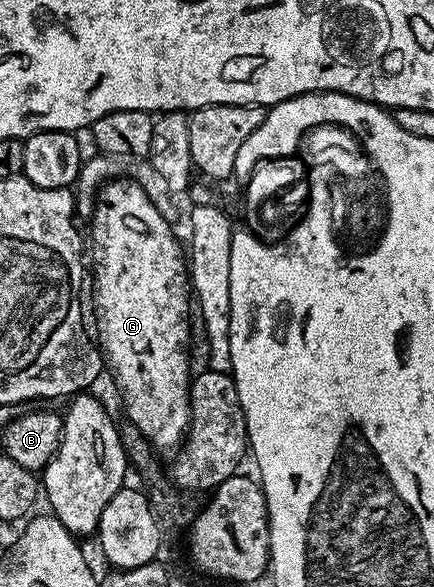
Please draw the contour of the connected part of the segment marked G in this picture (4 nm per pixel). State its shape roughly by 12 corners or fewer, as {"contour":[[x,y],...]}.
{"contour":[[139,183],[99,189],[97,343],[152,448],[191,422],[185,251]]}

